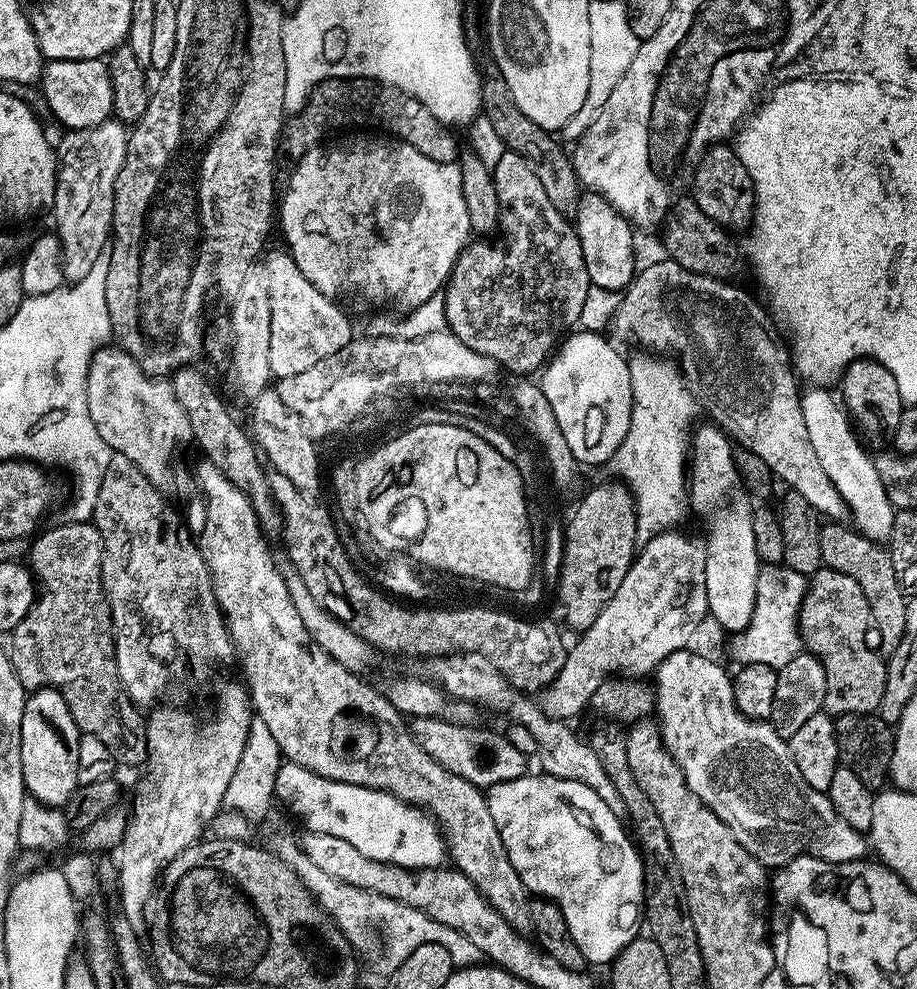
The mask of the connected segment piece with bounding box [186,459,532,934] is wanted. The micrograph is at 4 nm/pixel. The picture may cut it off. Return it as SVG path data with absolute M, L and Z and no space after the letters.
M201 459L199 463L192 480L200 496L192 496L188 500L186 528L208 567L214 598L228 625L235 659L240 659L240 668L244 671L242 680L251 697L251 707L255 715L266 722L283 759L327 780L382 790L399 800L405 800L417 810L425 808L440 823L439 831L454 868L474 882L486 902L490 902L490 906L494 906L502 918L506 918L522 934L529 933L532 926L530 893L522 878L518 878L518 870L510 866L506 846L502 846L502 834L498 834L498 826L494 826L494 818L490 814L487 795L426 754L411 736L405 715L394 708L379 687L371 688L360 674L339 664L312 641L298 610L294 610L285 573L280 573L272 561L272 552L264 541L266 536L261 529L260 519L252 509L248 496L238 490L222 474L222 470L214 466L214 462Z

